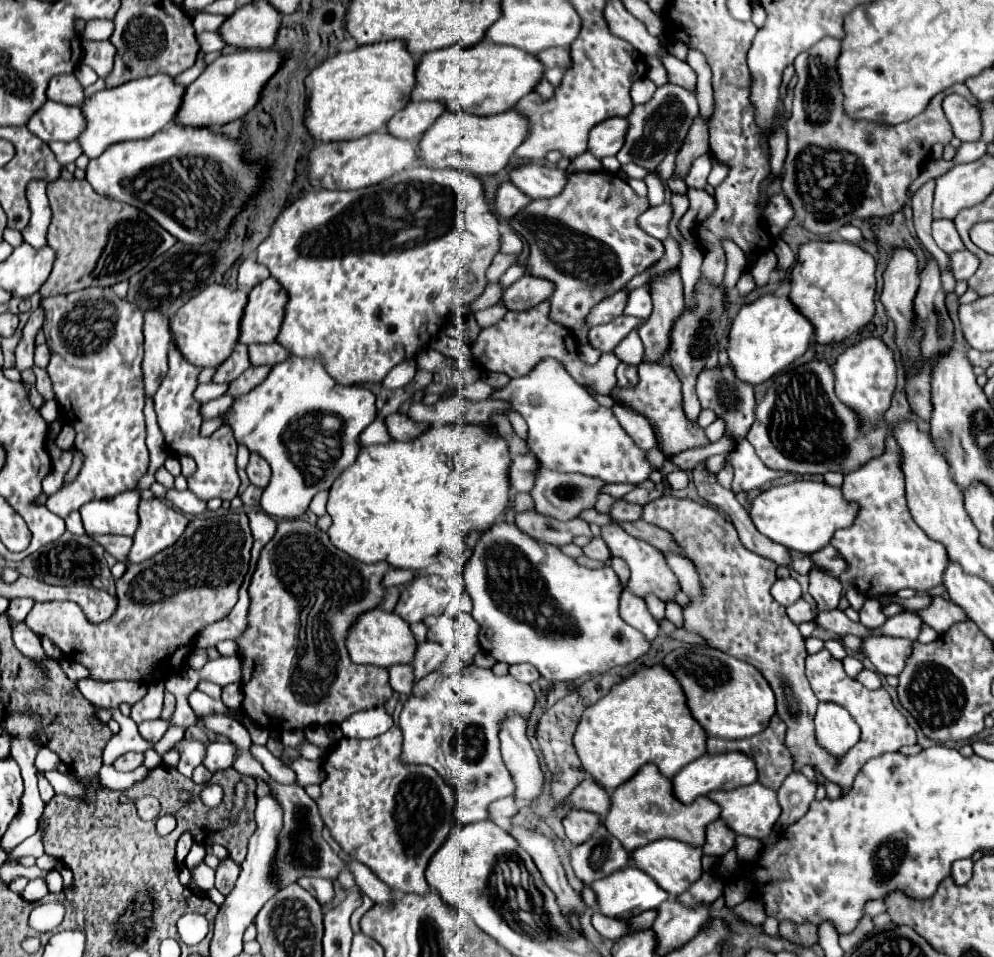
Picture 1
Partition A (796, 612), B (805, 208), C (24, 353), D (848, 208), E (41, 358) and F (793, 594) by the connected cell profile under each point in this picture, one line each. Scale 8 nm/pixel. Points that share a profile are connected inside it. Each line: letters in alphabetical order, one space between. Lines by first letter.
A
B D
C
E
F

